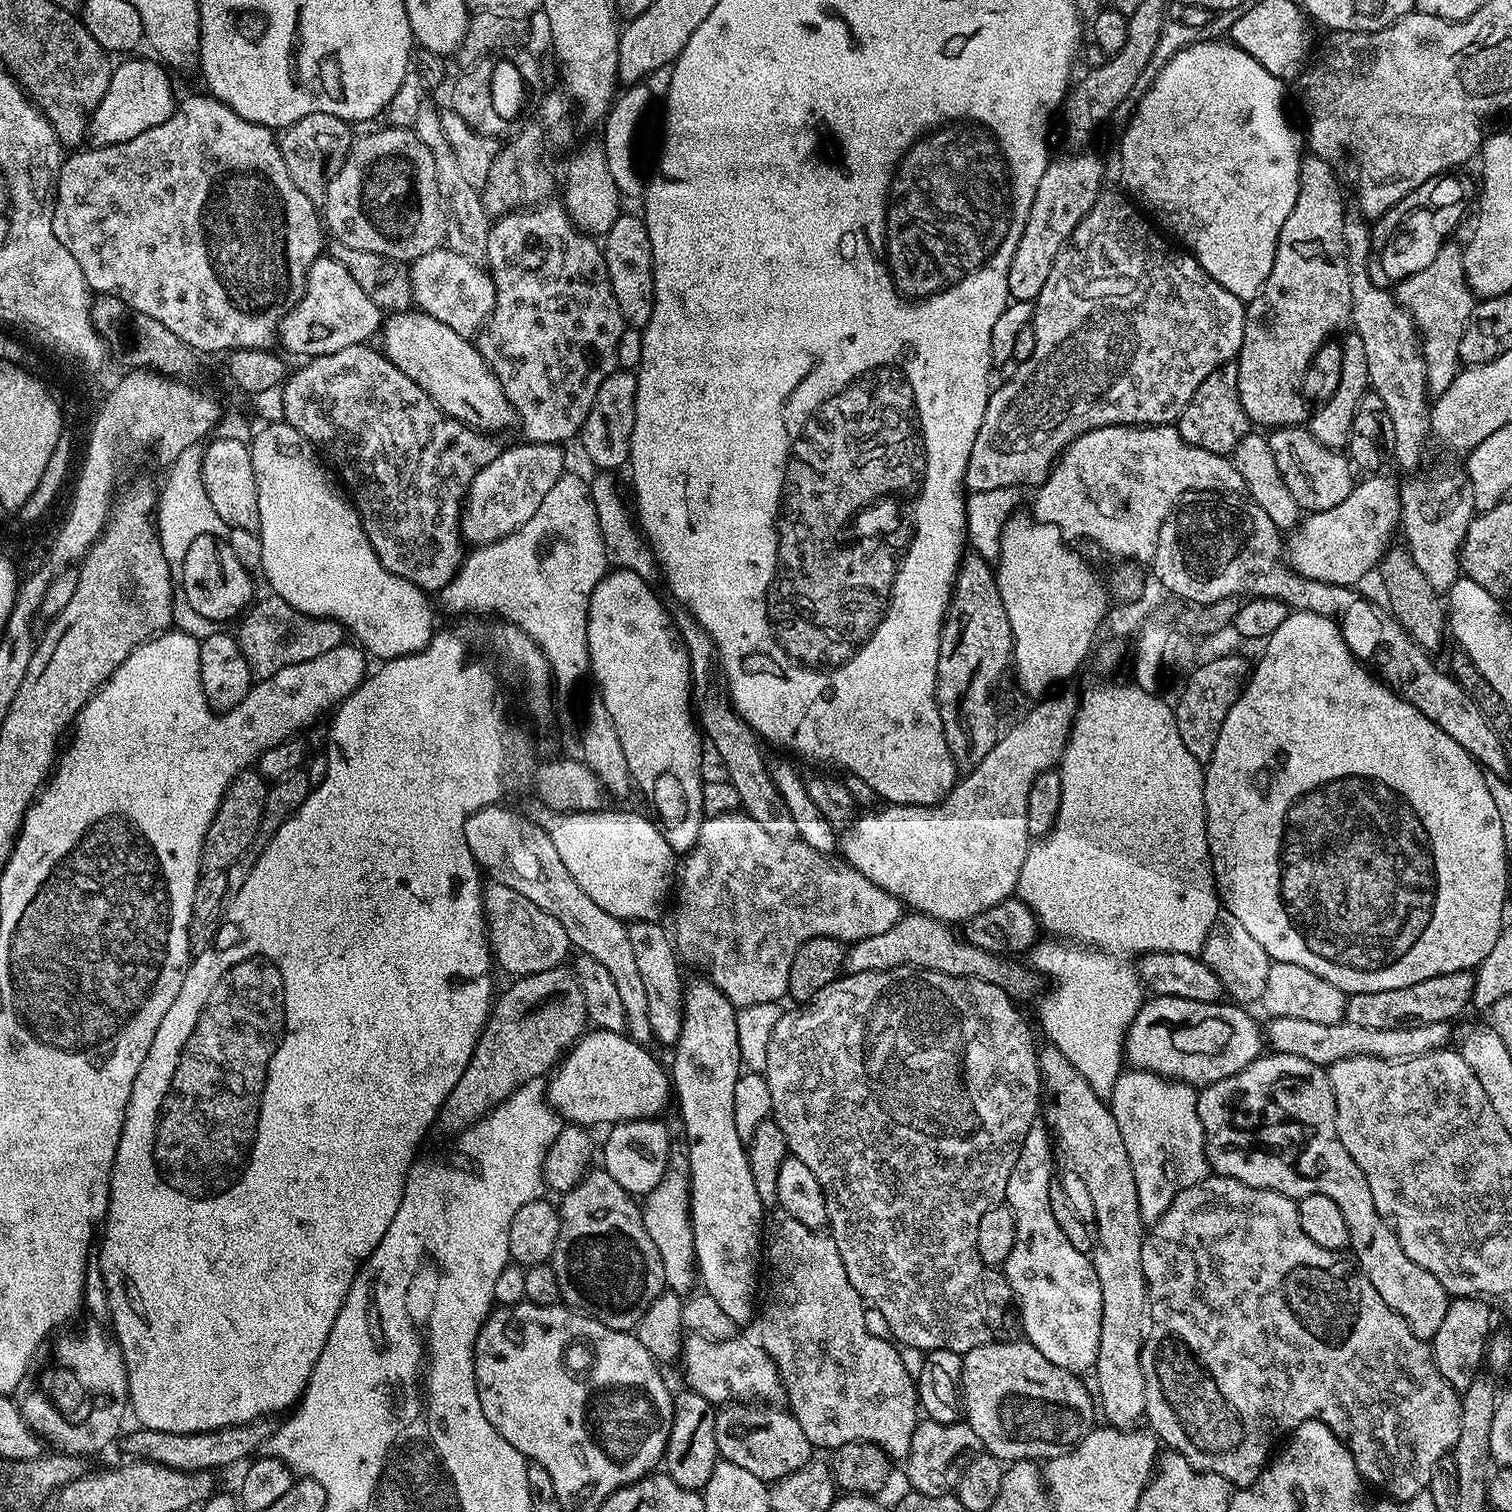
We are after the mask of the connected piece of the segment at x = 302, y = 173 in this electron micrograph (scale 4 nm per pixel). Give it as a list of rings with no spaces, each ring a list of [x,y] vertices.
[[[315,112],[306,114],[306,118],[298,118],[298,122],[283,129],[279,137],[282,162],[286,162],[286,170],[290,170],[290,182],[314,202],[323,201],[332,173],[342,166],[352,149],[354,133],[348,128],[351,127],[347,120],[334,118],[334,114]]]

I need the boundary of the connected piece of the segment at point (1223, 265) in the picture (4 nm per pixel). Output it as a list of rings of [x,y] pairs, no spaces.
[[[1204,40],[1201,44],[1192,44],[1181,52],[1176,52],[1164,64],[1164,69],[1152,80],[1152,85],[1139,93],[1140,101],[1136,104],[1136,113],[1128,120],[1124,128],[1124,137],[1120,140],[1120,176],[1128,187],[1127,195],[1137,205],[1149,208],[1152,212],[1161,212],[1168,219],[1168,224],[1180,236],[1192,240],[1191,255],[1218,282],[1218,286],[1226,286],[1234,298],[1245,302],[1253,300],[1262,290],[1266,278],[1270,278],[1270,270],[1274,266],[1274,254],[1278,234],[1282,230],[1282,222],[1290,218],[1290,210],[1294,210],[1298,190],[1300,189],[1300,161],[1302,151],[1296,145],[1296,136],[1290,125],[1284,121],[1280,113],[1280,104],[1276,101],[1278,80],[1271,76],[1254,58],[1231,42],[1223,44],[1220,40]]]

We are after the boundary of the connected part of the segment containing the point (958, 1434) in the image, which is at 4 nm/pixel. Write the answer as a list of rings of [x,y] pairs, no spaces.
[[[927,1418],[921,1419],[914,1430],[914,1438],[910,1438],[910,1450],[902,1468],[908,1475],[911,1491],[946,1496],[955,1489],[958,1478],[962,1478],[962,1470],[971,1462],[972,1457],[981,1451],[982,1445],[978,1434],[966,1422],[943,1424]]]

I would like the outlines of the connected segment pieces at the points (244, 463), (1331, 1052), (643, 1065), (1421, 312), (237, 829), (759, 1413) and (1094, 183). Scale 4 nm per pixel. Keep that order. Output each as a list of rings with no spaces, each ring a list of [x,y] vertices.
[[[221,438],[213,442],[209,448],[203,449],[202,486],[206,488],[206,498],[210,498],[210,506],[218,510],[218,518],[228,524],[229,529],[241,528],[251,532],[259,529],[258,491],[255,485],[254,467],[251,466],[249,445],[244,440]]]
[[[1303,1018],[1269,1019],[1266,1024],[1266,1044],[1272,1052],[1294,1054],[1294,1058],[1306,1058],[1321,1066],[1337,1064],[1339,1060],[1355,1056],[1373,1056],[1379,1060],[1409,1060],[1427,1052],[1434,1052],[1445,1047],[1448,1040],[1447,1023],[1414,1024],[1406,1028],[1387,1028],[1374,1030],[1371,1026],[1358,1026],[1341,1022],[1323,1024],[1322,1022],[1306,1022]]]
[[[592,1030],[592,1033],[589,1031],[580,1036],[571,1051],[563,1057],[559,1067],[551,1073],[552,1081],[547,1081],[546,1099],[552,1105],[553,1113],[572,1126],[613,1126],[625,1120],[659,1117],[659,1112],[667,1106],[668,1100],[670,1104],[670,1076],[665,1065],[663,1068],[648,1051],[645,1045],[639,1044],[624,1032]]]
[[[1445,243],[1438,250],[1437,257],[1430,266],[1420,273],[1406,277],[1395,285],[1397,304],[1412,317],[1417,333],[1422,337],[1422,355],[1426,366],[1426,382],[1433,397],[1441,396],[1454,382],[1461,363],[1460,343],[1472,313],[1474,293],[1464,277],[1461,245]]]
[[[245,770],[232,779],[232,785],[226,790],[222,802],[214,816],[210,830],[204,836],[204,849],[200,863],[209,872],[227,872],[232,864],[239,864],[242,854],[258,834],[258,826],[264,817],[264,807],[268,797],[269,785],[259,771]]]
[[[729,1402],[723,1405],[717,1411],[714,1422],[714,1442],[720,1451],[719,1459],[742,1466],[742,1470],[765,1482],[775,1482],[794,1474],[794,1470],[802,1470],[802,1466],[806,1466],[814,1456],[810,1438],[806,1438],[791,1411],[759,1402]]]
[[[1076,150],[1073,156],[1053,159],[1034,190],[1030,216],[1026,218],[1022,238],[1018,238],[1018,250],[1014,250],[1014,258],[1010,258],[1008,295],[1012,300],[1035,301],[1042,286],[1046,286],[1046,278],[1050,278],[1054,258],[1072,239],[1078,222],[1090,214],[1094,202],[1102,194],[1104,164],[1094,153],[1084,151],[1088,150]]]

